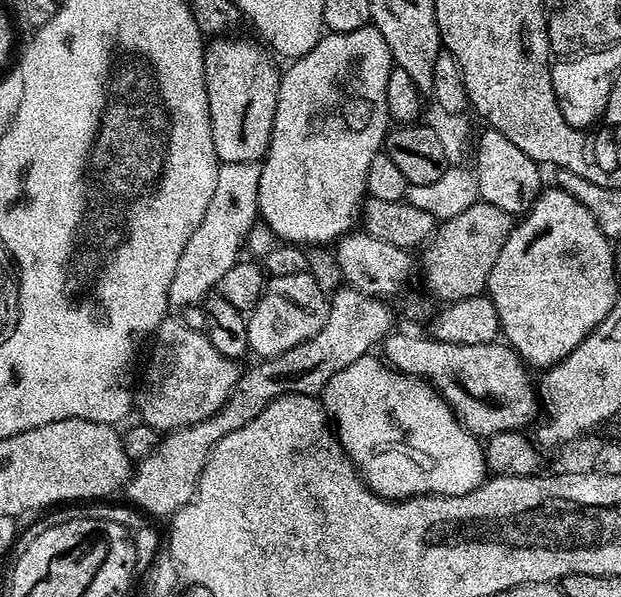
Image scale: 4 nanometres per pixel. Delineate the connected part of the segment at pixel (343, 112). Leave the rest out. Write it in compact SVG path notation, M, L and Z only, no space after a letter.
M366 25L351 33L322 35L311 53L292 60L288 66L281 71L269 152L261 163L259 219L286 244L333 245L358 226L367 195L367 169L382 150L391 127L387 109L387 77L395 64L387 49L387 41L383 41L383 33Z

